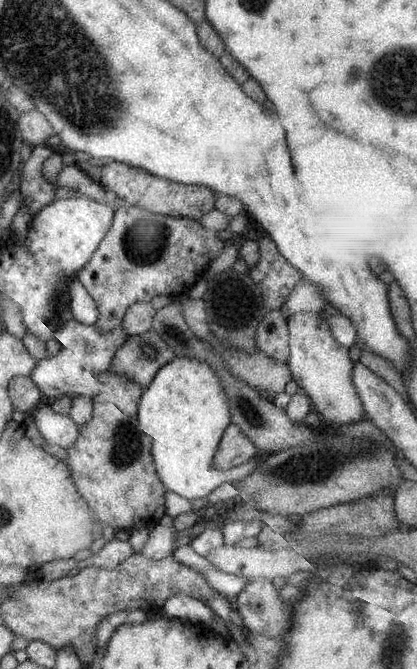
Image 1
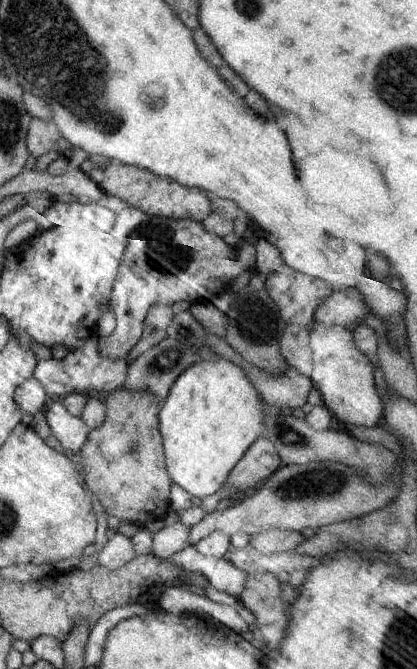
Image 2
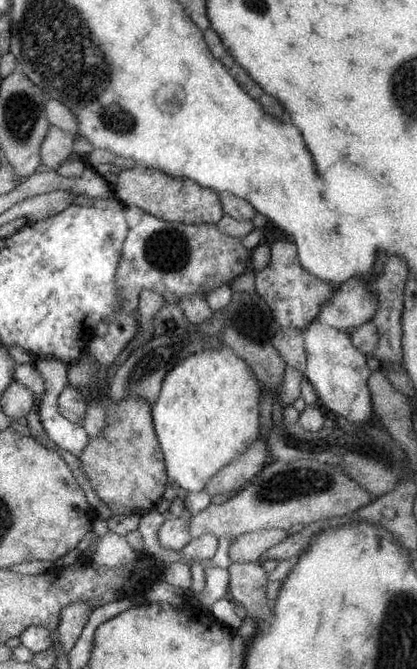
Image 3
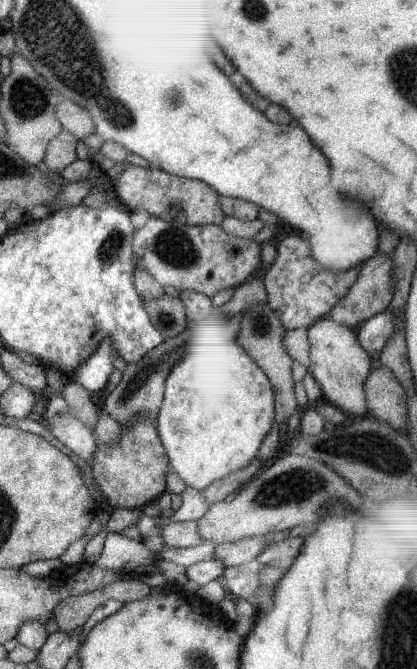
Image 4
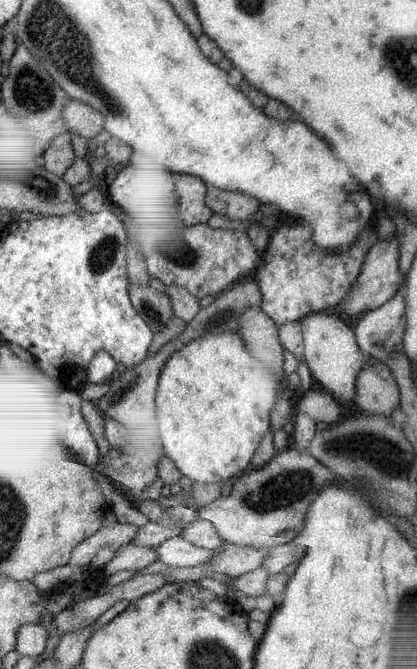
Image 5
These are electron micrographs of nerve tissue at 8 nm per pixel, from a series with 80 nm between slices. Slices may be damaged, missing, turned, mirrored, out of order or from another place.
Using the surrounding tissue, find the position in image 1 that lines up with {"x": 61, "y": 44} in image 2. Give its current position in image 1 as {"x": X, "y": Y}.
{"x": 57, "y": 41}

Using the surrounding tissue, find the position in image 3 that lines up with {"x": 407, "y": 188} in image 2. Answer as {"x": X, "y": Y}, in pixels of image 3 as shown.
{"x": 416, "y": 198}

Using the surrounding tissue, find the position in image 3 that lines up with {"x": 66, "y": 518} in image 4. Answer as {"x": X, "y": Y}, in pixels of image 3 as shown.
{"x": 66, "y": 519}

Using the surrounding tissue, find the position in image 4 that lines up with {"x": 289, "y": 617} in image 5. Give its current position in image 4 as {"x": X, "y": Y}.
{"x": 276, "y": 610}

